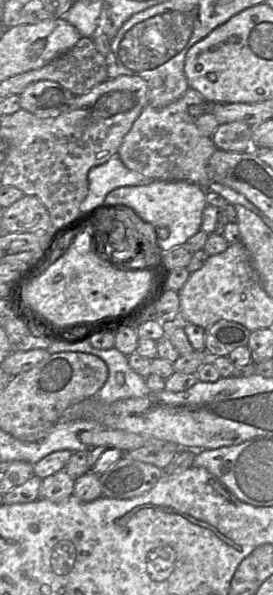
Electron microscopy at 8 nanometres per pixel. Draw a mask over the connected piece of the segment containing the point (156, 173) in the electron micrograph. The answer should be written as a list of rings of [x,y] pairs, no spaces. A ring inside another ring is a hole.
[[[189,88],[181,98],[165,107],[146,105],[124,137],[117,156],[128,169],[148,179],[188,181],[203,188],[208,187],[207,165],[217,147],[211,137],[198,129],[195,118],[188,112],[190,105],[204,101],[199,92]]]

